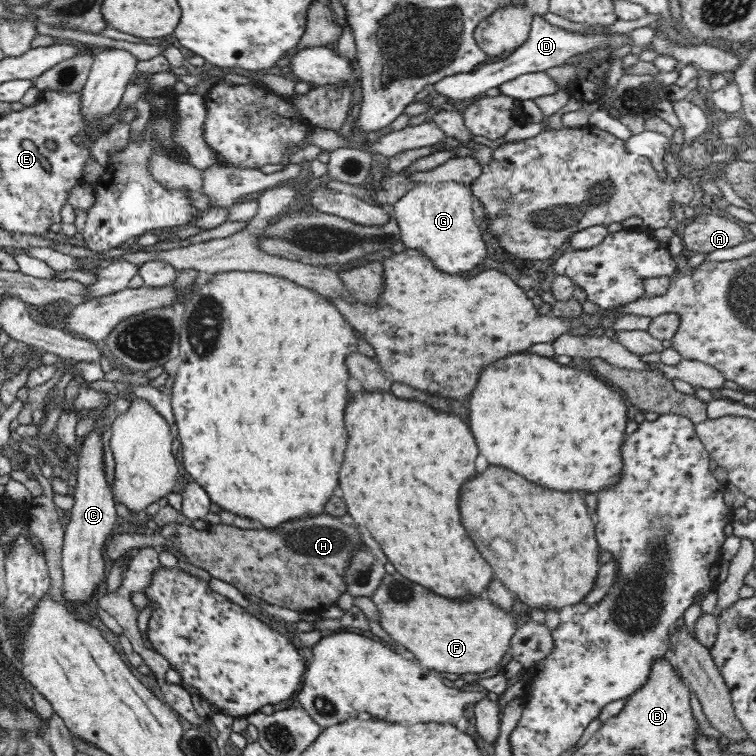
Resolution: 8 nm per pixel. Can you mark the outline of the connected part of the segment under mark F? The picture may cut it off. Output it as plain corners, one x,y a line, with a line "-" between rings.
398,571
384,572
382,582
372,596
378,608
378,623
395,644
402,644
425,669
450,674
482,674
492,670
508,653
508,644
518,626
504,609
490,601
474,597
469,601
452,601
410,582

